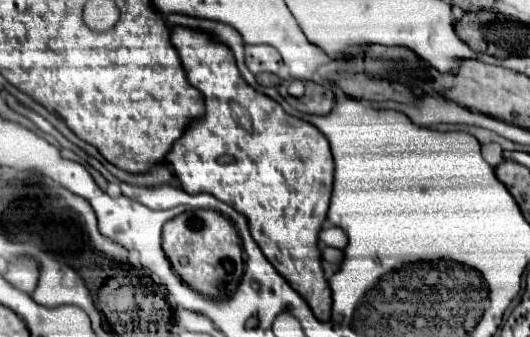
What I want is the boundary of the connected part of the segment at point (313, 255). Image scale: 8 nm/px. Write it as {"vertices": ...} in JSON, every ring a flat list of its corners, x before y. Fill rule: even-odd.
{"vertices":[[176,25,172,27,170,39,174,49,178,51,178,57,182,61,190,85,196,87,204,97,204,115,200,119,190,121,182,137,174,141,172,149,166,155,166,161,174,167,174,173,182,189,186,189,188,193,202,193,202,191,210,193,216,199,234,205,236,211,246,213,252,237,266,255,266,259,306,299,314,315,320,321,328,321,332,307,332,297,330,297,332,291,324,279,324,271,320,265,320,251,318,251,318,233,326,219,330,193,332,193,332,173,334,173,328,139,314,125,310,125,304,119,288,115,274,99,250,87,242,79,230,47,216,41,210,33],[228,101,240,103,250,113,252,131,244,131,238,127,238,123,230,115],[220,155,230,155,234,157,234,161,218,163,216,157]]}

